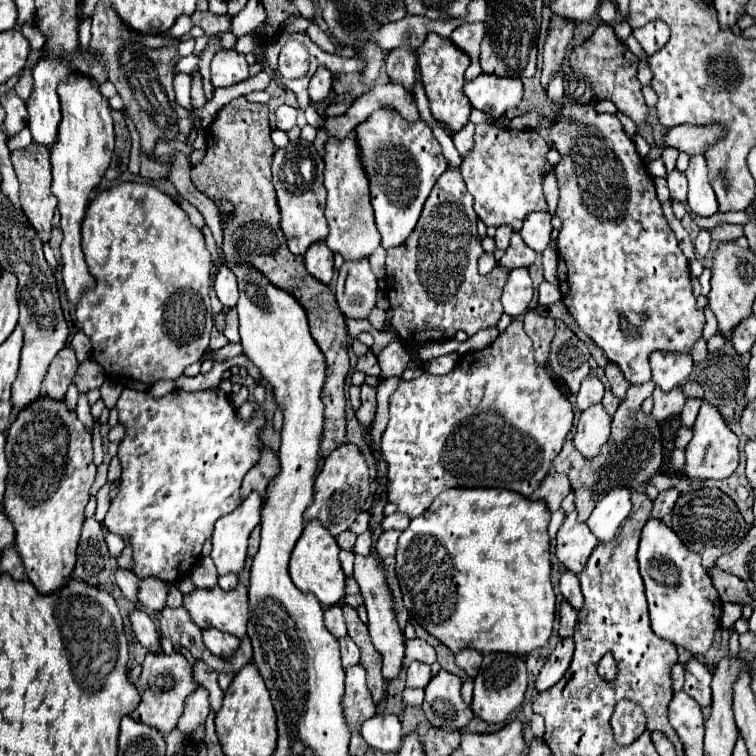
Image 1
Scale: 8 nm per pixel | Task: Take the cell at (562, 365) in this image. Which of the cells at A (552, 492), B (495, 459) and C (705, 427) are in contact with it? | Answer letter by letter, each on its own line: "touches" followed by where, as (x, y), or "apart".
A: apart
B: touches (552, 374)
C: apart

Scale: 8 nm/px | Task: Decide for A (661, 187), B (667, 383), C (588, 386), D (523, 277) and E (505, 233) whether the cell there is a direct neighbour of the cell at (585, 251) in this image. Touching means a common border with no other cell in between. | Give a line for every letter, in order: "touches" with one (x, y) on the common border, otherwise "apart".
A: touches (656, 192)
B: touches (662, 351)
C: apart
D: apart
E: apart

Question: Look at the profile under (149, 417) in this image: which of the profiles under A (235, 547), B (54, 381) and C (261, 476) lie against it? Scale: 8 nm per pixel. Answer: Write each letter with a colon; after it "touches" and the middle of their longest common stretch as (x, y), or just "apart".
A: touches (222, 516)
B: apart
C: touches (247, 472)

